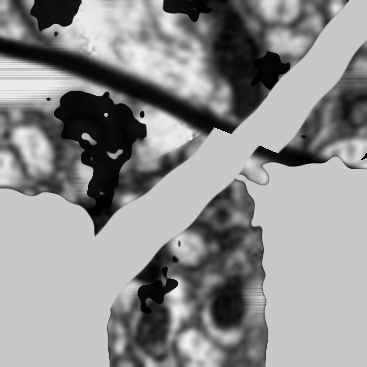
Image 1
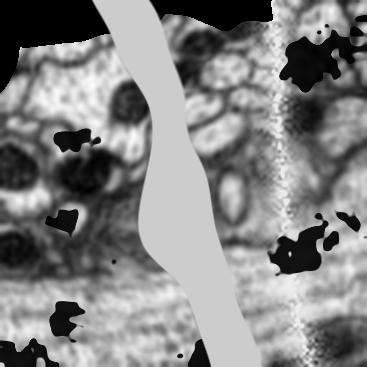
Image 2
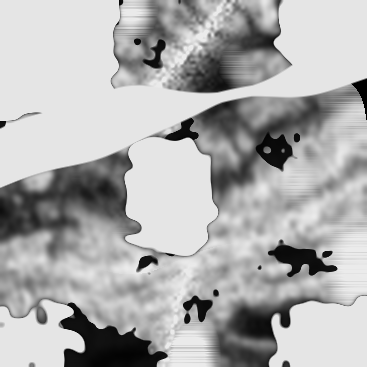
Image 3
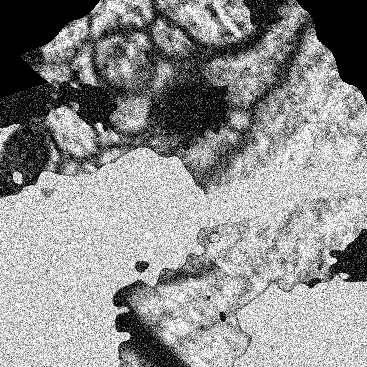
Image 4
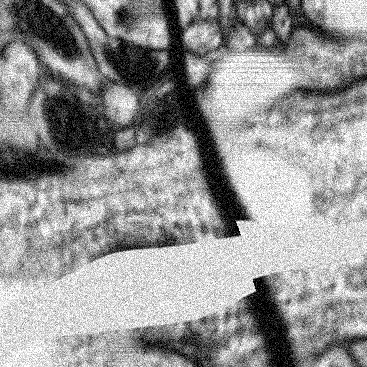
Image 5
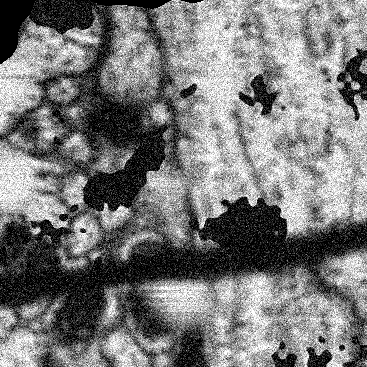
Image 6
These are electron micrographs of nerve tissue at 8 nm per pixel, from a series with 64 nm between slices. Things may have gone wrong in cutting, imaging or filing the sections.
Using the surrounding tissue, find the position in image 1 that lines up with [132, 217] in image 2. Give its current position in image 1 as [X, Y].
[69, 171]

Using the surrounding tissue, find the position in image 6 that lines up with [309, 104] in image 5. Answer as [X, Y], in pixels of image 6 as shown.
[177, 79]

